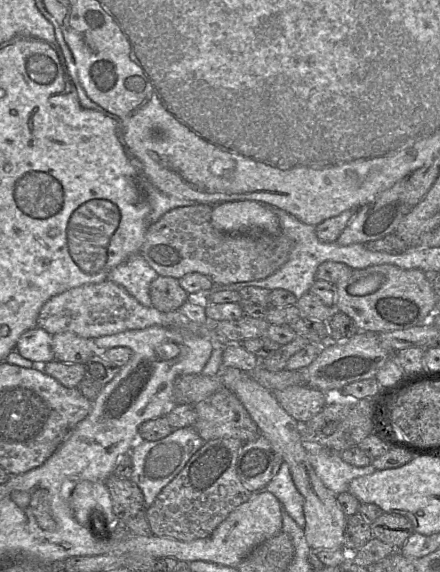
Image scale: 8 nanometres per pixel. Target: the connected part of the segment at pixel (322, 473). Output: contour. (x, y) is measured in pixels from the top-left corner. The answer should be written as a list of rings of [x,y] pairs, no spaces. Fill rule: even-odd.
[[[307,446],[308,459],[323,484],[335,495],[347,492],[349,483],[376,470],[372,465],[355,467],[345,463],[340,453],[327,448]]]

